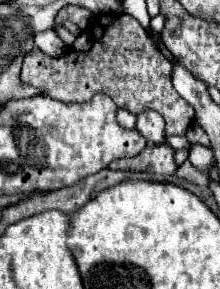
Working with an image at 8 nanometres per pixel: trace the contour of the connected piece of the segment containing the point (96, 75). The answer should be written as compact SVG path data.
M113 16L99 20L93 26L91 52L67 52L61 60L51 60L43 52L33 50L23 60L21 80L43 88L47 96L61 102L87 102L95 92L107 94L119 108L133 114L155 110L165 120L165 136L185 136L193 124L193 108L175 92L171 84L171 62L151 42L149 32L141 24L125 24L123 18Z

